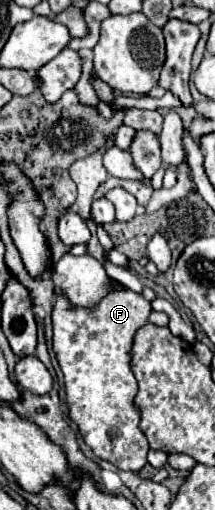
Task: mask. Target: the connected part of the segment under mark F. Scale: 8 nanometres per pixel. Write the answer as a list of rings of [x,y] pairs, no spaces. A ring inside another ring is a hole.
[[[114,283],[110,293],[102,297],[102,301],[94,309],[82,309],[70,305],[68,297],[56,289],[54,291],[54,309],[52,309],[52,349],[56,353],[58,365],[64,373],[64,385],[66,385],[66,405],[70,419],[78,425],[78,431],[82,433],[84,443],[92,449],[92,453],[104,461],[114,463],[122,471],[140,471],[146,465],[146,453],[148,453],[148,441],[144,433],[138,429],[140,423],[140,411],[134,405],[134,397],[138,393],[136,377],[130,369],[132,361],[132,343],[134,333],[148,323],[152,307],[150,301],[146,301],[142,295],[122,287],[120,283]]]

